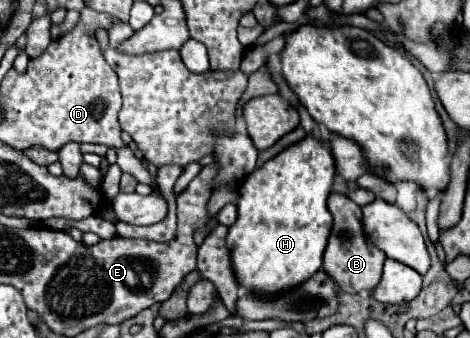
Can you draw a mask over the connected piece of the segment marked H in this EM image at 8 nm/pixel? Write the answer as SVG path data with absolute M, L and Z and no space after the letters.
M305 135L301 141L289 145L279 155L265 161L263 167L255 169L251 177L243 181L237 201L239 217L229 227L227 247L231 249L235 277L247 291L261 291L269 295L279 293L291 289L293 285L299 285L315 271L319 271L319 267L323 265L325 241L333 223L327 209L327 197L331 193L335 173L335 159L329 145L313 135Z

